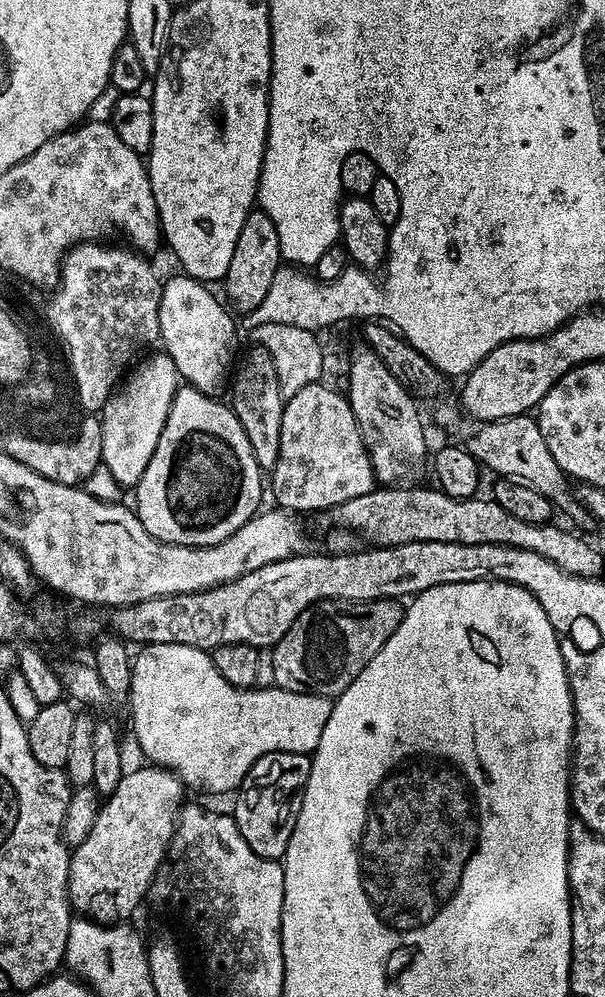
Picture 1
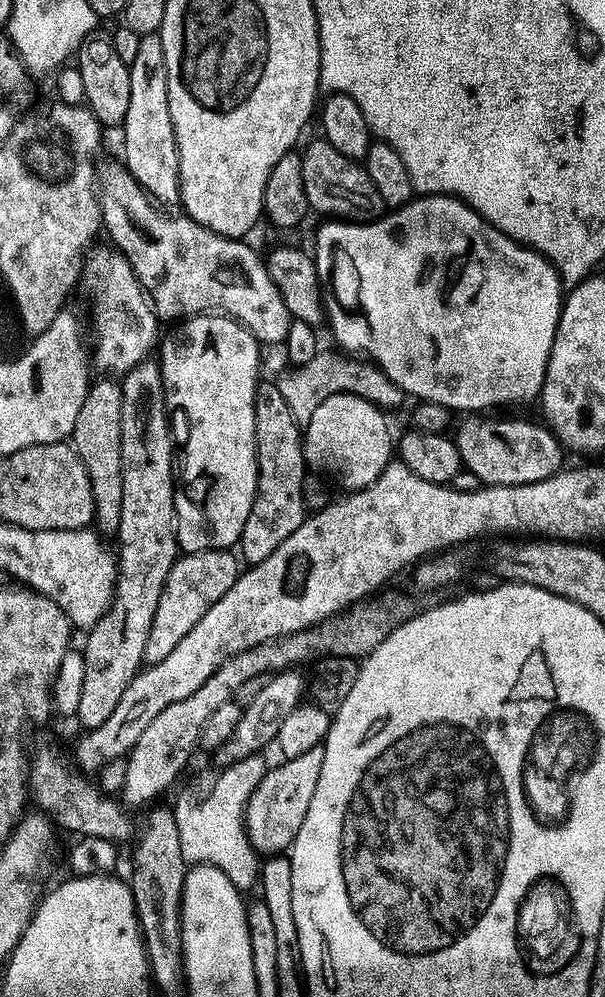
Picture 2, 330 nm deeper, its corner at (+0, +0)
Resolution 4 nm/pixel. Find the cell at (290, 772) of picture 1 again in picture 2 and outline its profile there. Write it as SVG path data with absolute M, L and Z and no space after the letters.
M323 747L306 750L306 754L298 754L298 758L284 760L277 768L269 767L265 771L262 782L254 790L244 811L244 824L248 827L248 837L260 854L284 854L291 849L294 838L306 818L306 810L310 810L310 798L314 798L314 789L318 787L318 774L322 774Z

